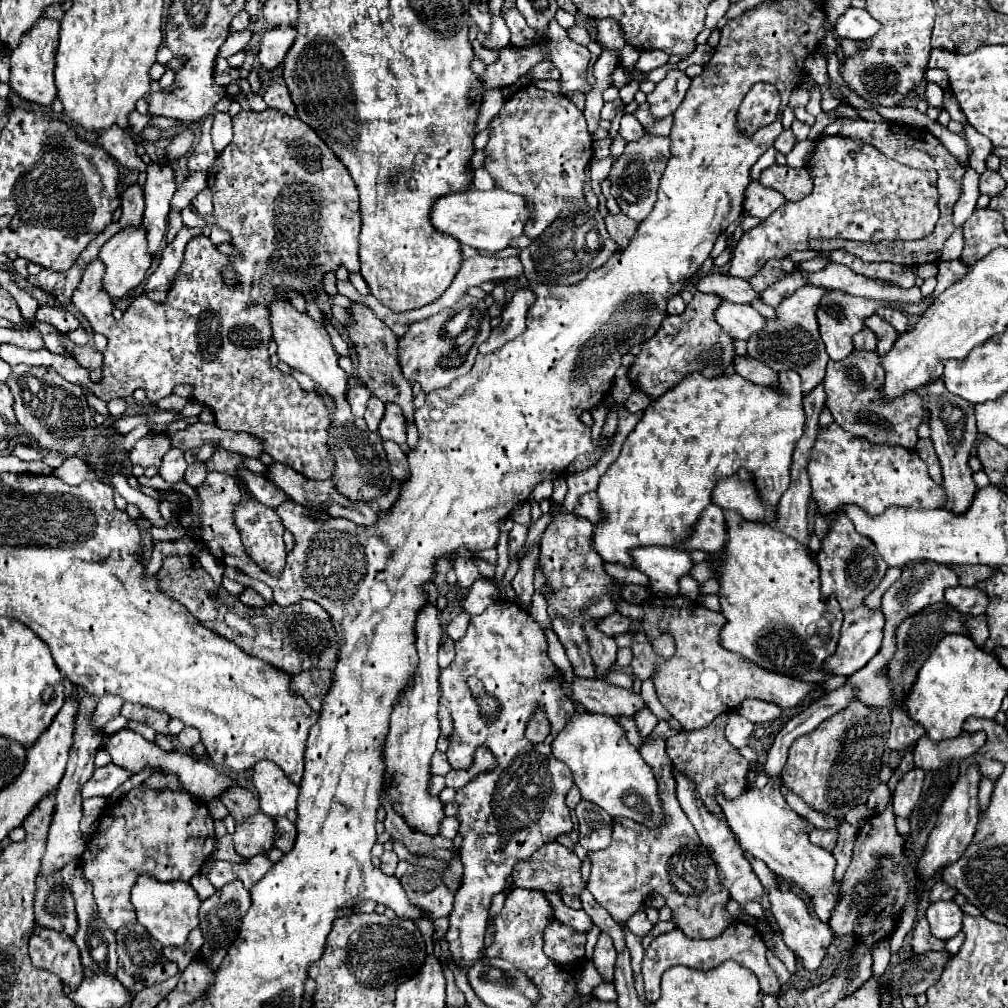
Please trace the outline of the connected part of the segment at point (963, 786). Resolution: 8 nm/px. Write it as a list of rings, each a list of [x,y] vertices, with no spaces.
[[[970,764],[968,772],[960,774],[956,778],[956,782],[952,784],[950,794],[940,808],[936,828],[930,832],[930,838],[928,838],[926,848],[924,848],[924,856],[920,858],[920,864],[918,864],[918,872],[924,880],[932,878],[944,866],[956,862],[966,852],[968,844],[972,842],[972,836],[974,836],[974,830],[976,830],[976,824],[978,824],[978,814],[980,814],[980,804],[978,804],[980,778],[982,778],[982,774],[980,774],[978,766]]]

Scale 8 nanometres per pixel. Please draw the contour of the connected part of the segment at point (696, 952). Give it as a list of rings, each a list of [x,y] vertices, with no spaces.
[[[736,920],[724,930],[724,934],[720,934],[716,938],[710,938],[710,940],[704,940],[704,938],[702,940],[692,940],[692,938],[684,936],[684,932],[678,930],[678,928],[668,932],[668,934],[656,936],[650,942],[648,950],[644,950],[644,960],[642,960],[642,976],[644,976],[648,1002],[656,1002],[660,998],[660,978],[662,978],[664,970],[668,970],[670,966],[684,964],[684,966],[696,968],[696,970],[712,970],[712,968],[720,966],[726,960],[736,960],[742,966],[750,968],[758,976],[764,994],[778,994],[782,990],[782,984],[780,984],[778,976],[774,974],[774,970],[770,968],[770,964],[766,960],[766,944],[764,944],[760,932],[754,926]]]

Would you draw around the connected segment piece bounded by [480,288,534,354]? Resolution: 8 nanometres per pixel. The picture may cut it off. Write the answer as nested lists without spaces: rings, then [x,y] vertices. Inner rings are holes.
[[[528,288],[518,290],[502,310],[500,326],[496,326],[492,330],[490,338],[480,346],[480,354],[490,354],[490,352],[498,350],[500,346],[504,346],[506,342],[510,342],[512,338],[520,336],[526,326],[526,322],[524,322],[526,310],[532,306],[532,302],[534,302],[532,290],[528,290]]]

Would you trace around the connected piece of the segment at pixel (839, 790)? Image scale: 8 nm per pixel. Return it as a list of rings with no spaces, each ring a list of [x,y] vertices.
[[[856,698],[856,702],[840,710],[840,714],[834,714],[832,718],[824,720],[810,734],[796,738],[796,742],[790,748],[788,762],[782,770],[782,780],[794,794],[798,794],[804,802],[812,804],[818,812],[824,812],[828,816],[844,816],[854,806],[866,804],[868,794],[880,784],[878,772],[882,766],[882,754],[884,754],[884,736],[880,716],[876,714],[874,708],[864,706],[864,702]]]

